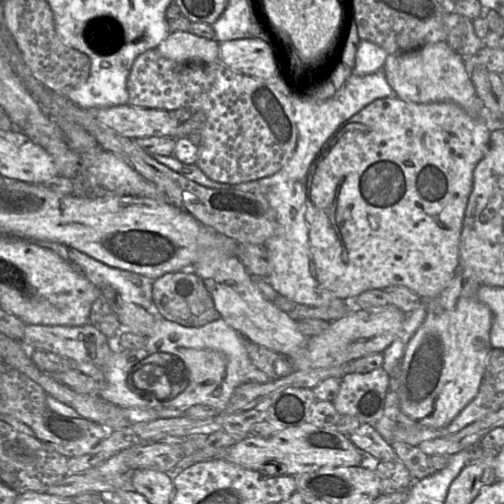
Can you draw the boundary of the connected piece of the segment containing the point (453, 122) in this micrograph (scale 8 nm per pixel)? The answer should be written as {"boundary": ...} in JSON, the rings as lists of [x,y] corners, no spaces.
{"boundary":[[[397,97],[373,101],[345,122],[312,164],[305,180],[305,220],[308,225],[309,249],[322,289],[335,298],[350,302],[362,292],[389,286],[404,286],[423,300],[438,295],[459,273],[459,243],[464,214],[473,186],[473,172],[485,156],[490,141],[487,126],[468,115],[453,102],[416,104]]]}

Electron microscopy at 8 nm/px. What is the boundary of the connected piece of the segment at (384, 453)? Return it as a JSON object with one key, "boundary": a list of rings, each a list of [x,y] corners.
{"boundary":[[[362,424],[347,435],[356,448],[365,451],[379,462],[399,460],[392,447],[370,424]]]}

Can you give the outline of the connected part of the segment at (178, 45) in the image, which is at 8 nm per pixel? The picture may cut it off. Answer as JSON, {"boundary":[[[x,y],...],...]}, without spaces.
{"boundary":[[[170,32],[157,50],[164,58],[178,63],[220,61],[219,43],[191,32]]]}

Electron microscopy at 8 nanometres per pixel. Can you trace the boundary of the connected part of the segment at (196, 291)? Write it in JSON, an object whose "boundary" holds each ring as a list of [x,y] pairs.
{"boundary":[[[191,269],[166,273],[153,280],[154,313],[184,327],[198,328],[220,318],[203,281]]]}

